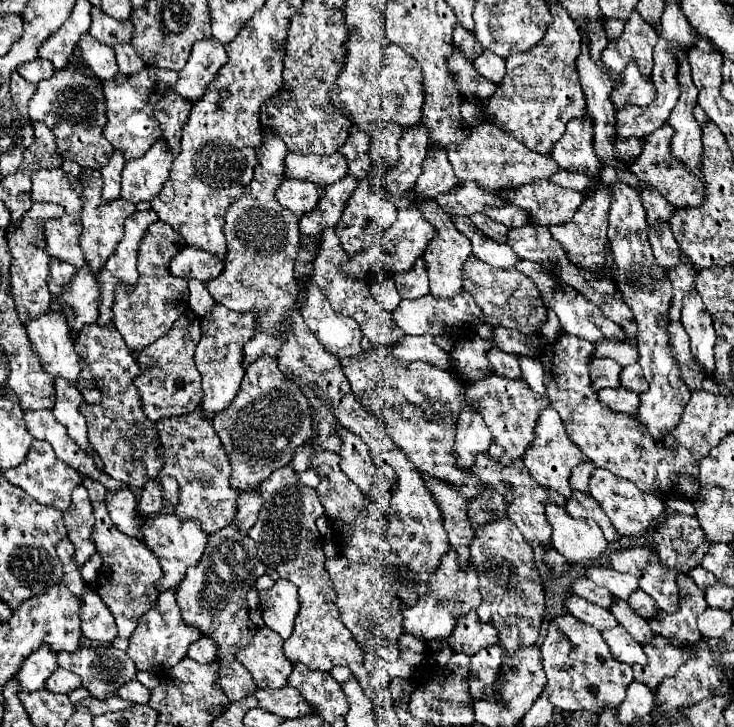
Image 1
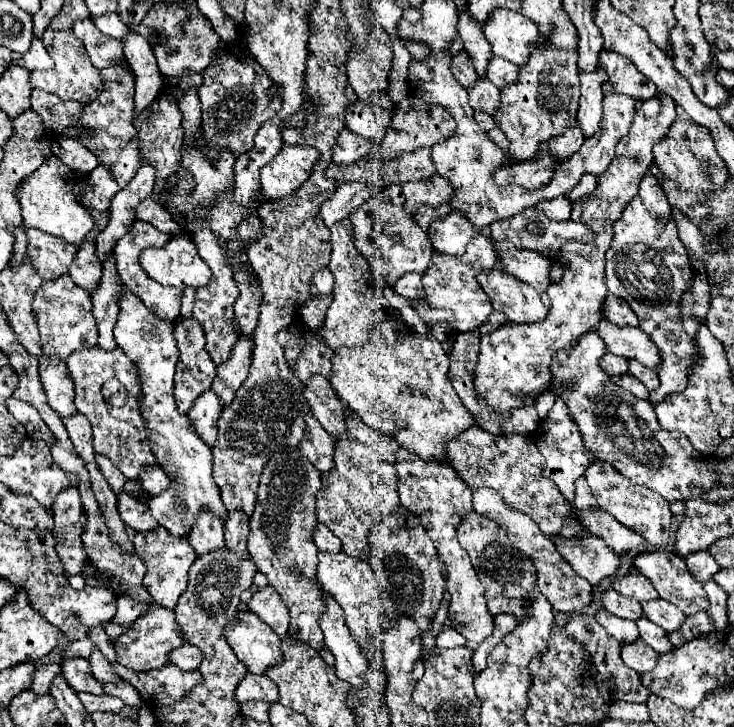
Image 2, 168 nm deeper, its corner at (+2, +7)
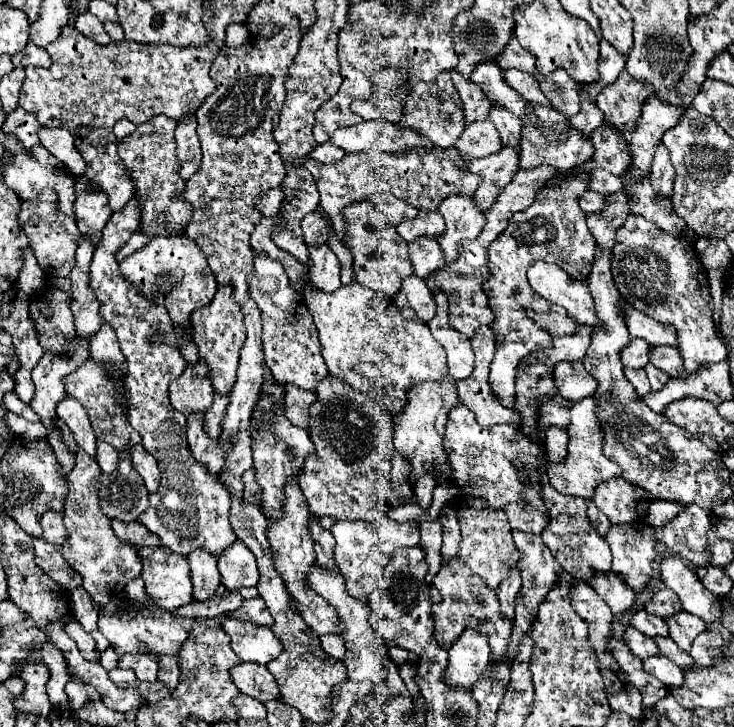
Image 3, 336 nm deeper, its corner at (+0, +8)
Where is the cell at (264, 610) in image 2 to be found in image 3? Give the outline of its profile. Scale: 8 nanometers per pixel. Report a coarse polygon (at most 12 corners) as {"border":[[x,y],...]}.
{"border":[[261,597],[245,601],[231,613],[237,619],[273,627],[273,617]]}

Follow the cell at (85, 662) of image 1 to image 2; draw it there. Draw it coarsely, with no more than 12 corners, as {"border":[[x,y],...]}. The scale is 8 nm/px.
{"border":[[85,658],[65,660],[63,676],[77,692],[103,694]]}

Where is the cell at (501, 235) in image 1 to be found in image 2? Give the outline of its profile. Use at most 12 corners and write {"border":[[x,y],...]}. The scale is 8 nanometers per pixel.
{"border":[[457,210],[427,236],[433,252],[459,256],[475,230]]}

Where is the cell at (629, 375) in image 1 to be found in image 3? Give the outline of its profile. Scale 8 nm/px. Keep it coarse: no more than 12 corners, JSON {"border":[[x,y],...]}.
{"border":[[645,367],[653,391],[665,385],[669,379],[665,371],[653,367]]}

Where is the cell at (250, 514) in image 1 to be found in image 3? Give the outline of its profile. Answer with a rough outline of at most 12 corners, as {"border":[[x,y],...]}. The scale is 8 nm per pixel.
{"border":[[243,541],[229,545],[217,561],[229,589],[255,587],[259,571]]}

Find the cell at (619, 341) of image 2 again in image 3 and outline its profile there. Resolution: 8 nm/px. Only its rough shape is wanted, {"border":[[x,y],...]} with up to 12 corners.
{"border":[[653,345],[649,361],[671,377],[685,377],[675,347]]}

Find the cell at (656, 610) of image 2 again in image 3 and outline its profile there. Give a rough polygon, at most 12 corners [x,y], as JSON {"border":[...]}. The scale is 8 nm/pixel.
{"border":[[687,611],[665,617],[669,637],[683,651],[705,623]]}

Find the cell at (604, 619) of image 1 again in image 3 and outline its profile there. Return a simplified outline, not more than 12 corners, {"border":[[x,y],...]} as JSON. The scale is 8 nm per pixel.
{"border":[[629,627],[623,633],[627,647],[639,657],[657,655],[651,637]]}

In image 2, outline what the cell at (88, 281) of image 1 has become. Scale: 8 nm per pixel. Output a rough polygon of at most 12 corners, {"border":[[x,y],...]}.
{"border":[[69,274],[31,306],[45,356],[97,344],[91,298]]}

